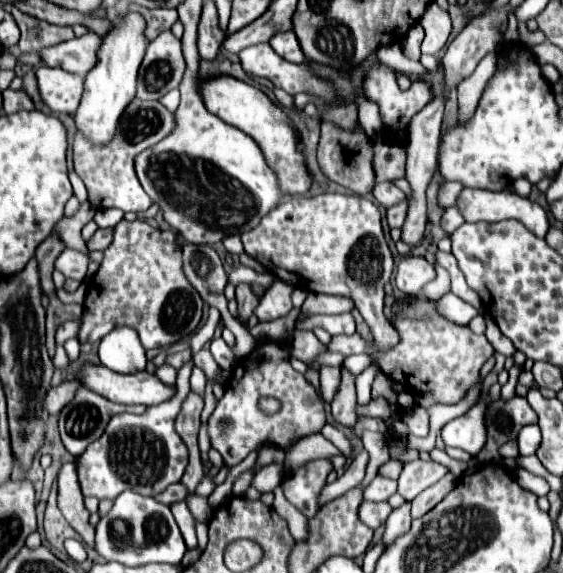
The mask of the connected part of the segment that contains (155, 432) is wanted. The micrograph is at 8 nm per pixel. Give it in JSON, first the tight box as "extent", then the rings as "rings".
{"extent":[77,359,194,500],"rings":[[[192,359],[177,373],[175,398],[159,406],[149,406],[143,414],[115,414],[103,436],[91,442],[77,458],[77,472],[83,496],[97,500],[115,500],[123,490],[133,490],[141,496],[157,496],[167,486],[181,480],[187,466],[187,448],[175,432],[175,418],[183,400],[191,391],[190,376],[194,367]]]}

